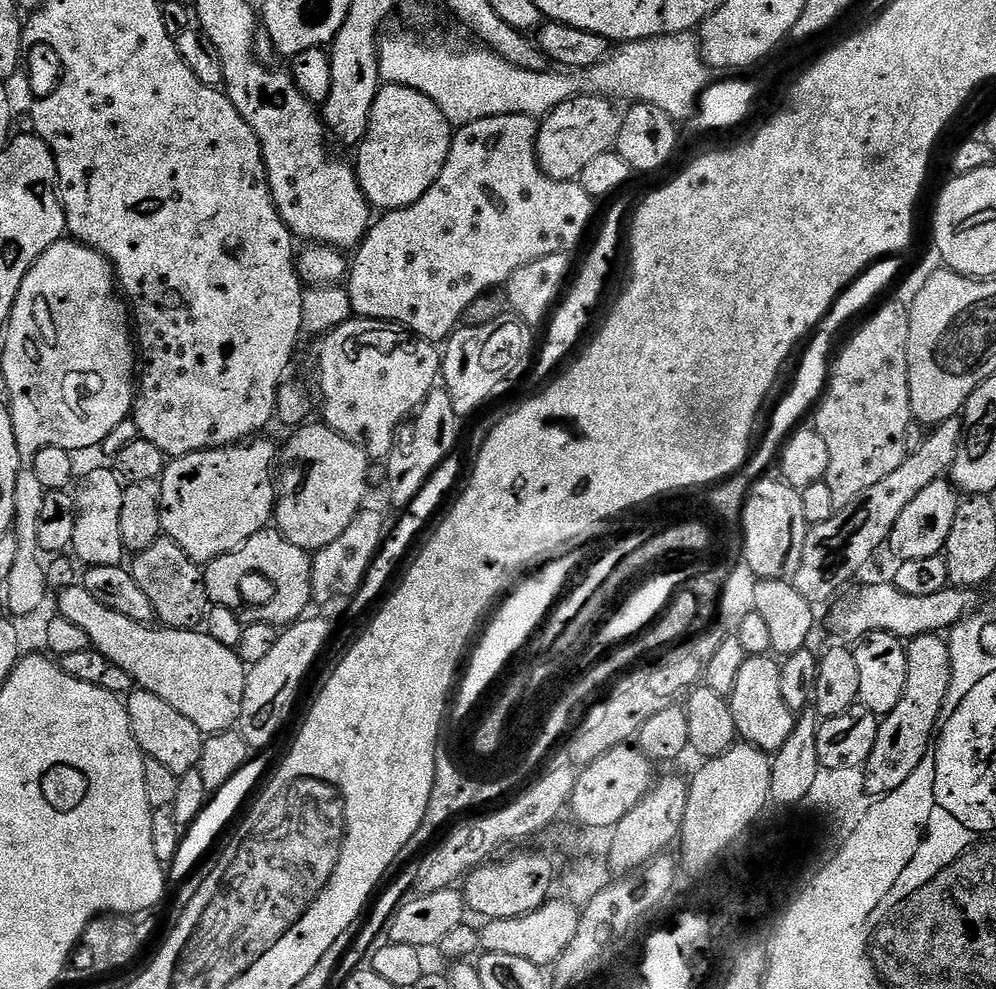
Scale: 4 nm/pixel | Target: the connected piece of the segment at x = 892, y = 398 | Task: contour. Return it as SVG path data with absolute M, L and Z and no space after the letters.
M888 304L885 308L880 308L852 337L848 340L848 345L840 352L840 357L833 359L830 364L830 379L826 384L826 391L821 395L818 403L815 405L816 421L814 427L818 434L822 434L822 439L826 441L826 447L830 453L830 466L824 475L826 486L830 486L830 495L837 510L850 506L850 502L854 502L854 498L858 498L858 494L866 494L866 490L870 490L870 486L882 482L882 478L890 478L890 474L894 474L894 470L898 470L898 466L904 464L904 459L910 455L910 447L908 448L908 431L914 428L912 419L912 407L910 406L910 386L908 385L908 363L906 362L906 342L910 338L910 326L908 325L908 308L900 304Z

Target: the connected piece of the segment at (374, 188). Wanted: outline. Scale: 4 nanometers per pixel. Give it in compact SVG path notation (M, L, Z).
M384 84L374 98L368 129L354 159L360 188L373 209L393 212L395 208L418 202L418 198L430 190L438 174L442 174L453 135L454 125L426 94L406 86Z

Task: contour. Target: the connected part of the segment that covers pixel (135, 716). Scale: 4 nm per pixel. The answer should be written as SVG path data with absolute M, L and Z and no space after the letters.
M143 690L127 693L126 707L130 730L147 759L162 762L162 766L174 770L174 774L179 777L199 768L206 736L198 730L198 726L194 726L194 722L190 722L190 718L186 718L179 710L174 710L174 706L170 706L170 702L165 702L163 698L158 698L158 694Z

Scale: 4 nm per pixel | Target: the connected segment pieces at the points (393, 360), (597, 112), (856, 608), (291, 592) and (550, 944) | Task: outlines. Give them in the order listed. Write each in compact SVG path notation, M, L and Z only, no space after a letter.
M353 318L347 320L342 326L338 326L332 332L325 332L319 337L316 348L316 368L320 371L320 392L324 395L324 416L323 423L329 428L334 429L339 436L345 436L354 446L358 446L368 455L369 461L383 461L388 453L393 451L396 442L396 433L398 429L415 413L424 401L432 393L433 388L437 387L438 381L442 376L442 352L433 341L424 340L416 333L402 328L398 324L393 324L387 320L366 320L363 318Z
M585 94L572 96L562 106L539 121L536 157L540 169L555 180L576 180L584 167L598 154L606 154L616 147L622 119L621 109L609 97Z
M895 583L872 584L836 605L828 624L840 642L860 642L872 632L888 632L907 642L916 636L944 634L955 628L977 607L976 596L975 591L951 586L938 594L902 594Z
M275 527L254 534L237 552L222 554L204 568L209 601L234 610L245 624L266 622L277 626L296 623L305 615L312 599L312 556L294 546Z
M549 899L538 910L518 918L498 918L490 920L479 929L480 947L490 954L511 954L517 958L526 958L541 966L552 966L570 945L578 929L580 912L567 899Z

